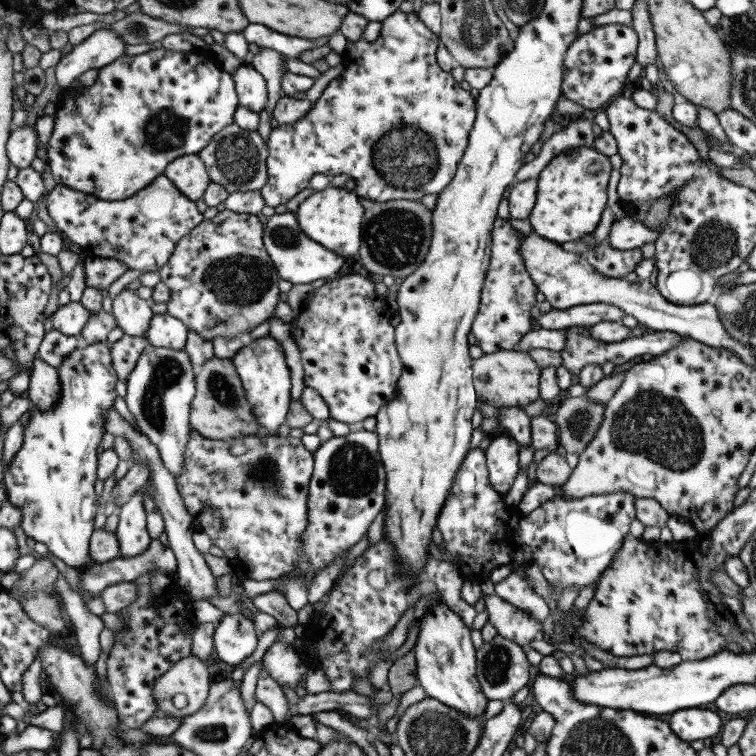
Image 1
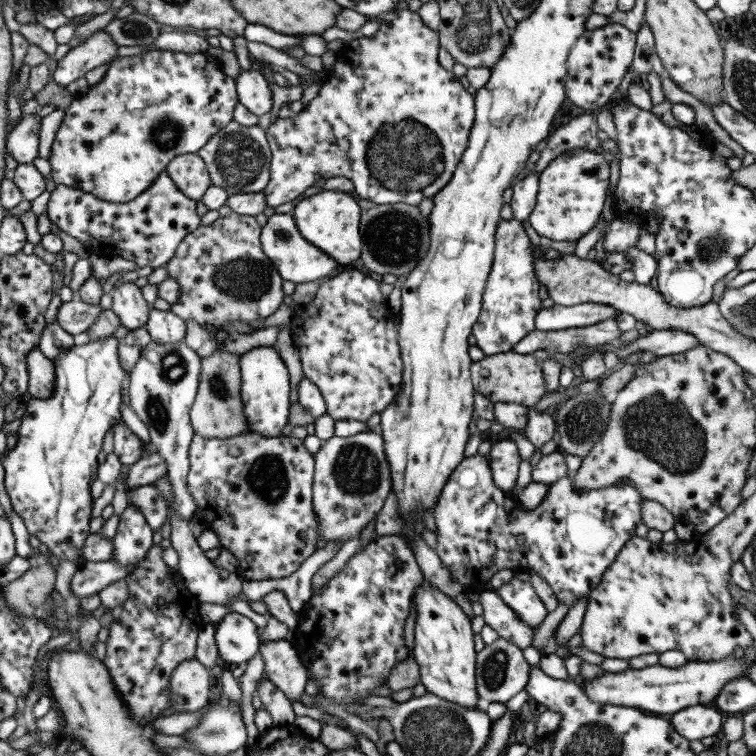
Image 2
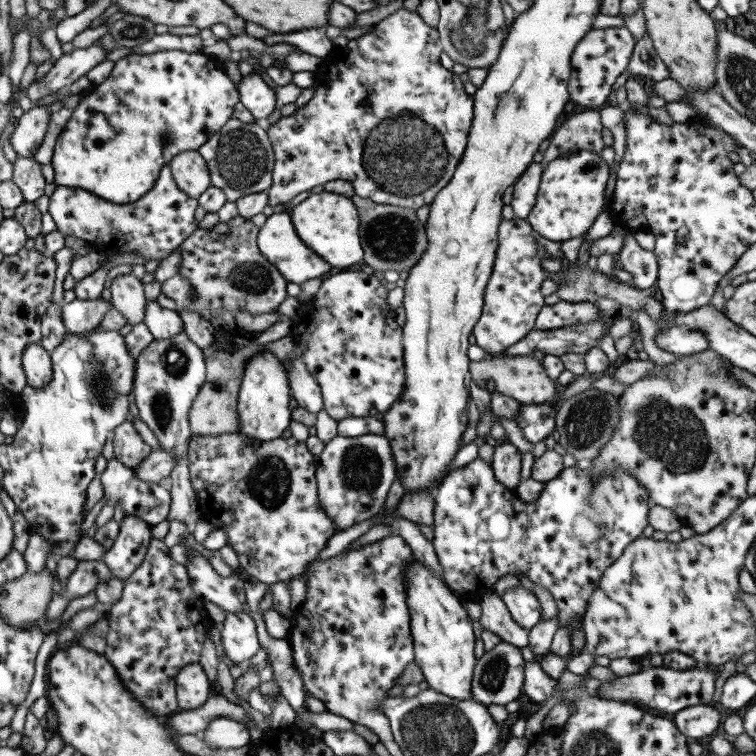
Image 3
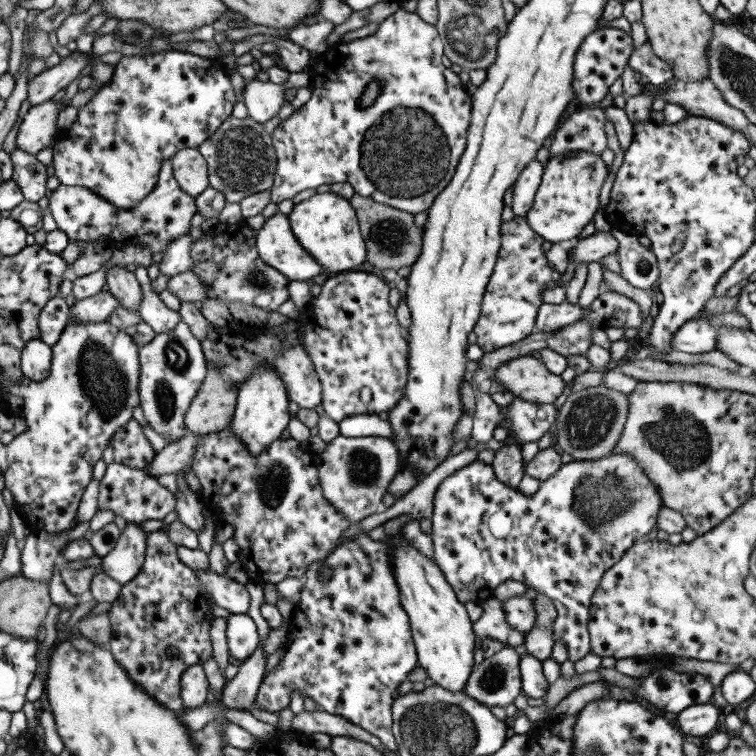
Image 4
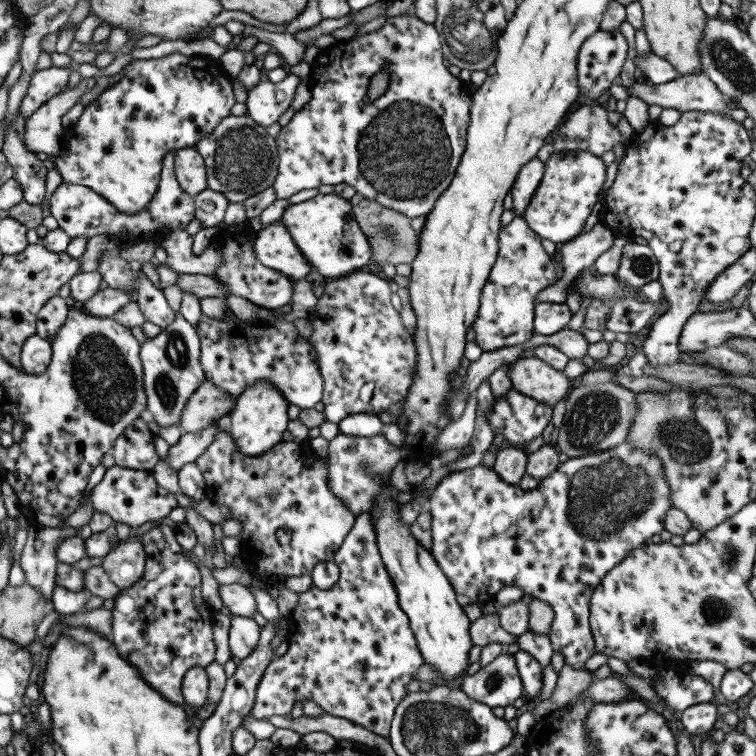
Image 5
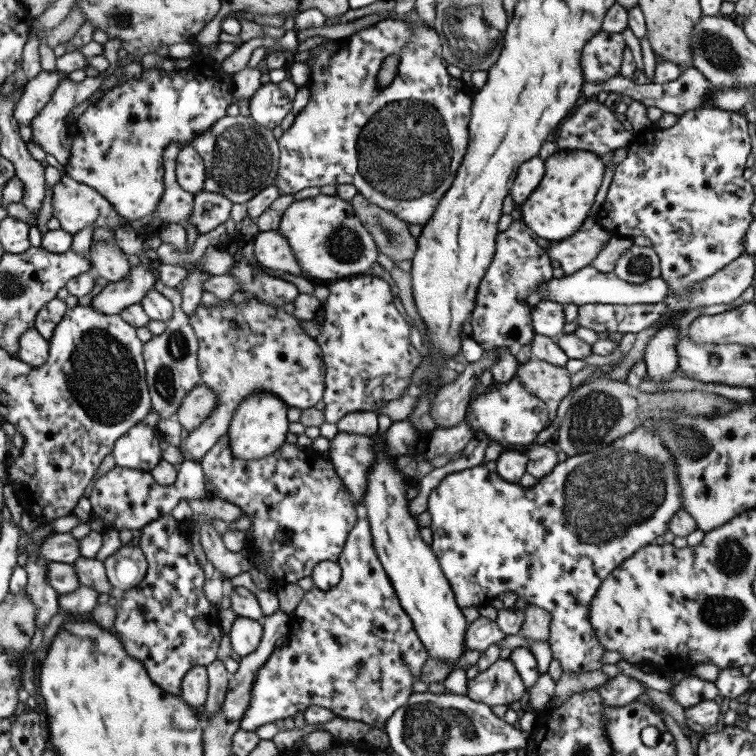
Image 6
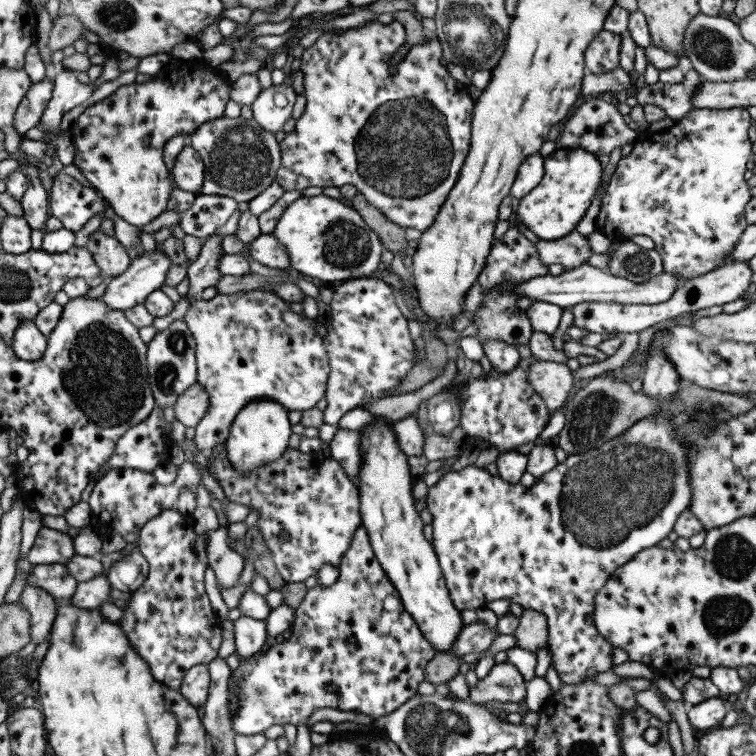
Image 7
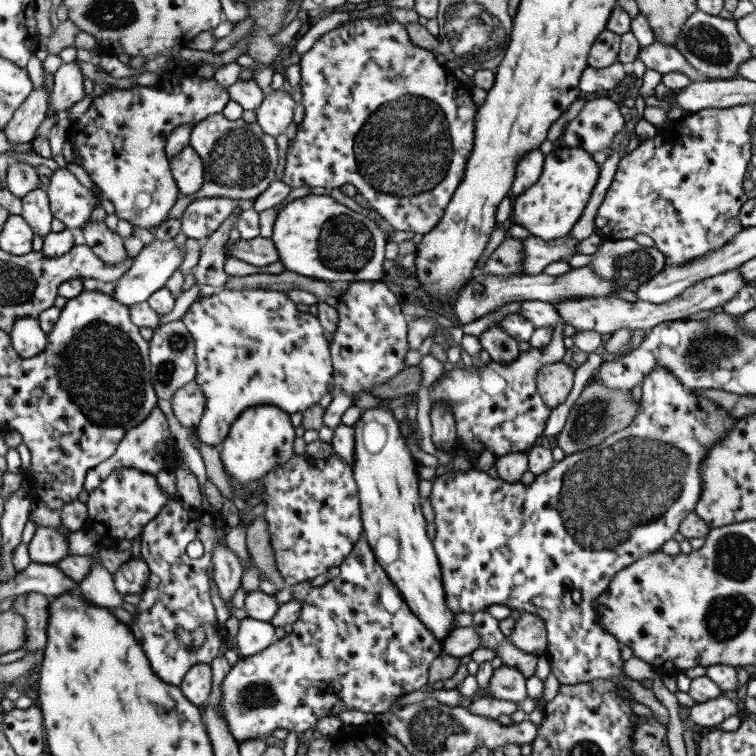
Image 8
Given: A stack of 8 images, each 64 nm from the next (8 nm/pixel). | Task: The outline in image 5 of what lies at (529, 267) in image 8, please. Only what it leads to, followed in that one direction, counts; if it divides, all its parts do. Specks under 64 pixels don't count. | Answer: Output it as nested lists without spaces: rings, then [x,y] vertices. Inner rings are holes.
[[[598,222],[590,231],[582,232],[572,241],[559,244],[562,254],[563,277],[541,290],[534,301],[538,303],[563,304],[567,302],[566,290],[572,281],[594,265],[596,259],[612,248],[616,235]]]

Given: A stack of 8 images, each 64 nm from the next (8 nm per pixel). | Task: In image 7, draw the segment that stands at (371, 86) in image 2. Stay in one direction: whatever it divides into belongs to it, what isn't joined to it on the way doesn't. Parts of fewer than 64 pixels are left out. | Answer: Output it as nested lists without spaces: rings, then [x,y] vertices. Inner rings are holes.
[[[375,20],[375,21],[368,21],[364,22],[363,26],[357,27],[357,28],[348,28],[346,30],[340,30],[340,31],[331,31],[328,33],[325,33],[324,35],[321,35],[316,39],[314,44],[310,46],[309,48],[305,48],[304,52],[301,56],[301,69],[302,72],[304,72],[304,76],[302,76],[305,86],[305,95],[307,98],[307,103],[305,106],[305,111],[303,112],[302,116],[300,118],[296,119],[296,125],[295,129],[292,132],[288,132],[285,134],[284,139],[282,142],[279,142],[280,148],[281,148],[281,165],[280,168],[277,170],[277,175],[275,176],[275,181],[280,185],[284,187],[284,190],[290,191],[290,190],[304,190],[306,186],[321,186],[322,188],[325,188],[326,186],[336,186],[341,187],[344,185],[352,185],[357,188],[357,192],[364,195],[364,198],[372,205],[375,206],[378,210],[381,210],[386,216],[392,221],[398,224],[398,226],[402,226],[402,228],[413,228],[419,231],[426,231],[430,226],[432,226],[432,223],[435,221],[436,215],[438,214],[439,208],[444,204],[446,197],[448,196],[448,193],[450,190],[452,190],[452,187],[454,184],[456,184],[456,179],[458,178],[460,169],[462,168],[462,165],[464,164],[466,155],[468,154],[469,148],[470,148],[470,141],[471,141],[471,120],[473,115],[473,106],[475,105],[475,102],[472,101],[472,97],[470,97],[470,89],[469,86],[465,83],[462,83],[456,79],[454,79],[450,73],[448,72],[448,69],[440,63],[440,58],[443,56],[443,46],[441,45],[441,42],[438,40],[438,38],[431,38],[426,41],[426,44],[416,44],[416,46],[410,46],[410,48],[406,48],[406,52],[404,52],[404,58],[402,58],[402,62],[398,64],[398,72],[394,74],[394,76],[390,76],[391,70],[388,70],[388,65],[391,65],[391,62],[389,64],[386,64],[388,60],[390,60],[390,56],[394,56],[402,46],[406,44],[406,34],[405,34],[405,28],[402,24],[400,24],[399,21],[392,21],[390,24],[382,24],[382,22]]]

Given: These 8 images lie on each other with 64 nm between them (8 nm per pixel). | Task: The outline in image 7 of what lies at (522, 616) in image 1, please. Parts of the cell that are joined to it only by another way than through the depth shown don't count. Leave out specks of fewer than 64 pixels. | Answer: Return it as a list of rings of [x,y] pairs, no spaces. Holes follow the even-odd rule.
[[[478,620],[469,625],[463,625],[452,653],[462,657],[468,652],[486,651],[498,635],[497,629],[491,629],[486,623]]]

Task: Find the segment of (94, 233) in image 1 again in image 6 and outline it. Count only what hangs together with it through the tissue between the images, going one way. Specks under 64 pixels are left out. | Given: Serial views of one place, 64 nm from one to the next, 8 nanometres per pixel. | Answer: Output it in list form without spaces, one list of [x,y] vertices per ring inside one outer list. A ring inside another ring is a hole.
[[[177,142],[167,146],[163,152],[164,192],[160,197],[156,210],[151,215],[128,222],[136,231],[144,232],[152,222],[152,218],[158,218],[158,216],[168,224],[172,223],[172,225],[185,226],[187,220],[189,220],[189,216],[193,211],[194,195],[178,184],[177,176],[175,175],[176,159],[183,146],[185,144]],[[63,173],[60,181],[53,187],[52,206],[53,217],[59,220],[61,229],[72,235],[88,227],[92,229],[108,227],[113,230],[128,222],[116,212],[112,203],[109,203],[96,189],[76,182]]]

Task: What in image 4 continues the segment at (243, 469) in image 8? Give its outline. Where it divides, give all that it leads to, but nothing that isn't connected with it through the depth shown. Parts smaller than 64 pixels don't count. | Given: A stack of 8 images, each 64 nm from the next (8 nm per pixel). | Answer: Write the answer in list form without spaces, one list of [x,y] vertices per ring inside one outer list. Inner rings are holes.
[[[260,366],[237,391],[237,405],[230,429],[248,447],[252,455],[260,454],[260,451],[278,439],[289,425],[291,417],[288,413],[287,386],[274,370]]]

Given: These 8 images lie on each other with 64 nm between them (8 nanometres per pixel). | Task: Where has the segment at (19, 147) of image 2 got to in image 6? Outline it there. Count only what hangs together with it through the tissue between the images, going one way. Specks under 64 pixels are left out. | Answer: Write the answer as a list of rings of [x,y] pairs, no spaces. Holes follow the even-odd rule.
[[[103,73],[94,77],[86,77],[80,83],[70,81],[67,75],[60,81],[58,88],[52,95],[52,98],[42,107],[38,116],[31,120],[31,123],[29,124],[30,128],[32,128],[32,137],[30,141],[41,146],[42,150],[44,150],[50,159],[59,167],[67,164],[69,154],[71,153],[71,139],[65,126],[66,116],[70,114],[70,111],[75,106],[84,102],[109,81],[111,81],[110,77],[105,76]]]

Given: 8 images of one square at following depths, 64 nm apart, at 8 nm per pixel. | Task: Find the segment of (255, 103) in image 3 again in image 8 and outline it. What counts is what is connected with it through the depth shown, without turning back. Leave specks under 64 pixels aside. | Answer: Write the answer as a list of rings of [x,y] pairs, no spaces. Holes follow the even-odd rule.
[[[285,89],[270,90],[263,94],[260,106],[255,110],[257,123],[261,129],[274,138],[280,133],[284,134],[292,122],[293,110],[296,102],[291,92]]]

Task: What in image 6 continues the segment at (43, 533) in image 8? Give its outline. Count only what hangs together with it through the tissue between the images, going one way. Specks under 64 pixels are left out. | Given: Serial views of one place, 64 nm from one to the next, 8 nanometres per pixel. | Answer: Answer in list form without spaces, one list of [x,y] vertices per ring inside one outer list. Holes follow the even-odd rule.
[[[53,532],[43,540],[41,548],[39,548],[39,555],[48,559],[49,562],[63,562],[74,565],[81,557],[80,543],[71,532]]]

